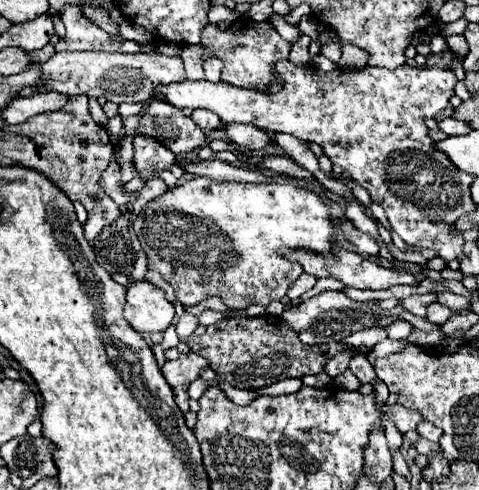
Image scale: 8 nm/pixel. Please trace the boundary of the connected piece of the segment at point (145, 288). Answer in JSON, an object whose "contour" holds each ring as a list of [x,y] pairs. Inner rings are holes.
{"contour":[[[132,281],[126,293],[124,317],[130,327],[142,335],[164,333],[174,319],[174,305],[166,301],[164,291],[148,281]]]}

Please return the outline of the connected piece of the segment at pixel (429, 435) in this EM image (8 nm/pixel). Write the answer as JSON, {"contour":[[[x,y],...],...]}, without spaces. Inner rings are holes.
{"contour":[[[424,421],[424,423],[418,427],[418,433],[420,433],[420,437],[424,437],[424,439],[428,439],[428,441],[434,441],[434,443],[438,443],[440,437],[442,437],[442,431],[440,431],[436,425],[430,425],[428,421]]]}

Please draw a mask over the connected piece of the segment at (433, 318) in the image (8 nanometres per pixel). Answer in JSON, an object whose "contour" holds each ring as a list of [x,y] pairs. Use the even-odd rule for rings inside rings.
{"contour":[[[430,303],[428,305],[428,313],[426,313],[426,319],[434,325],[442,325],[448,317],[452,315],[452,311],[440,303]]]}

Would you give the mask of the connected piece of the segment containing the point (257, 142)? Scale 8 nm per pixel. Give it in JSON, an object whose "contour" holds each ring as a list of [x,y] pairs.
{"contour":[[[226,125],[226,135],[228,141],[234,141],[246,149],[254,149],[254,151],[264,151],[270,145],[274,145],[272,139],[268,139],[268,133],[260,131],[258,127],[252,125]]]}

